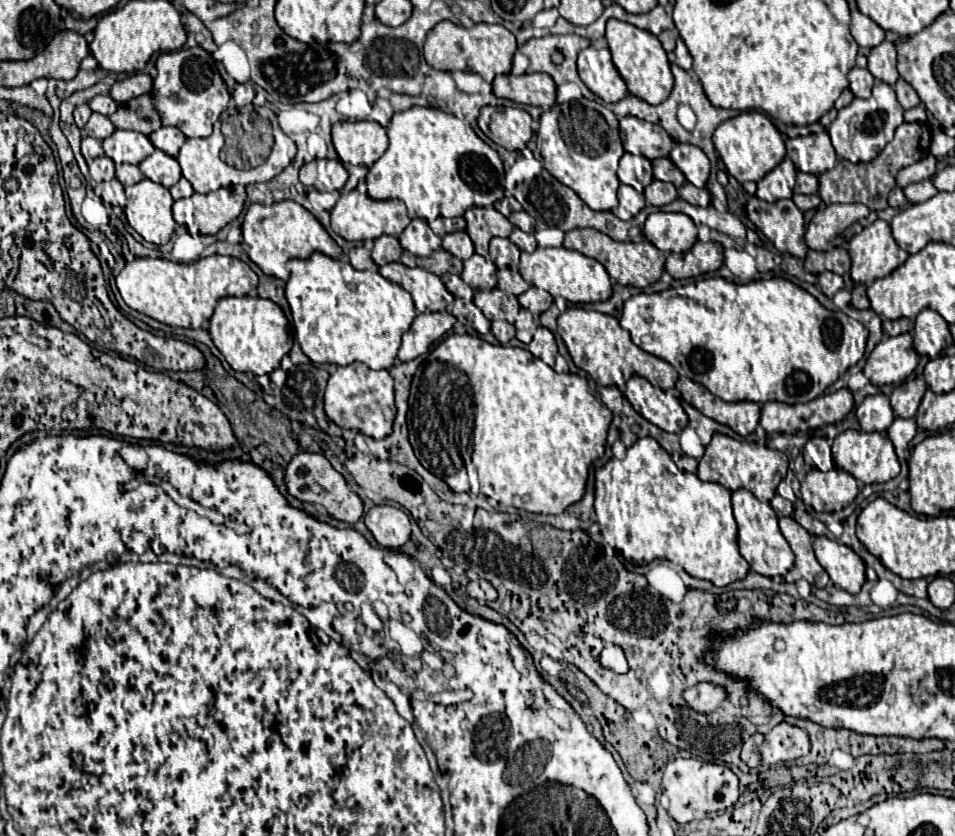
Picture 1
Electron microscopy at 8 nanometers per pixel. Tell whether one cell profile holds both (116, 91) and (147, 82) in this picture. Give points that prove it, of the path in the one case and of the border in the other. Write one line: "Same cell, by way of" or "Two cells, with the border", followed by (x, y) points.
Same cell, by way of (133, 82)

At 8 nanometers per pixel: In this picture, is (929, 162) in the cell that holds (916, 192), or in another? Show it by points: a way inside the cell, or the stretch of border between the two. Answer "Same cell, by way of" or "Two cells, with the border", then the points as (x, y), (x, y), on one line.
Two cells, with the border (902, 188), (906, 187), (907, 185), (910, 185), (911, 183), (918, 183), (919, 181), (926, 181), (927, 179), (932, 180)

